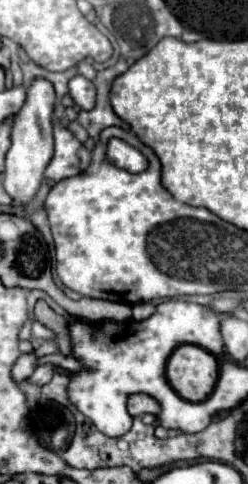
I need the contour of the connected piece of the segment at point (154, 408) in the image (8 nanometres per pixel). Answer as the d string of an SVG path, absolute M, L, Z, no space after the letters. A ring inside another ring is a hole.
M131 394L127 400L127 410L131 416L141 416L141 414L159 414L161 406L155 398L151 398L149 394Z

